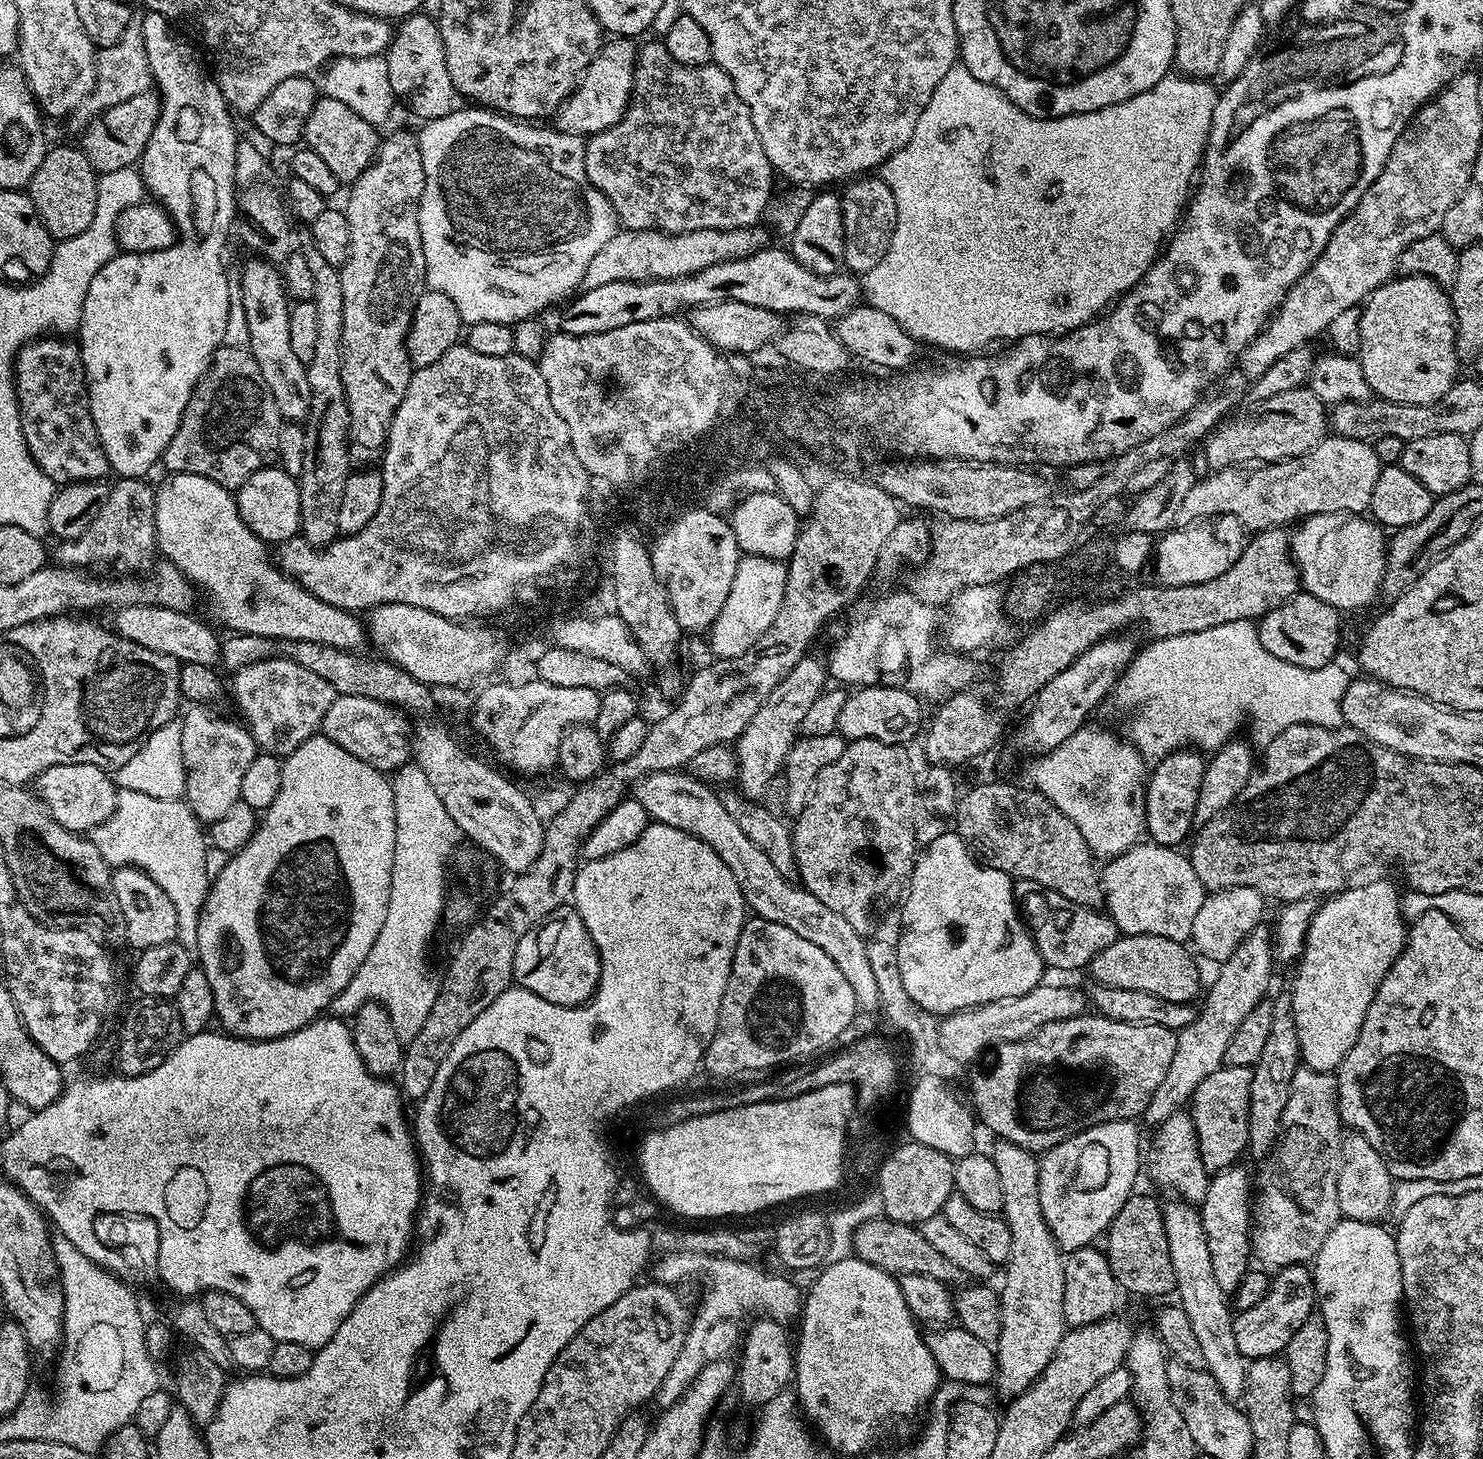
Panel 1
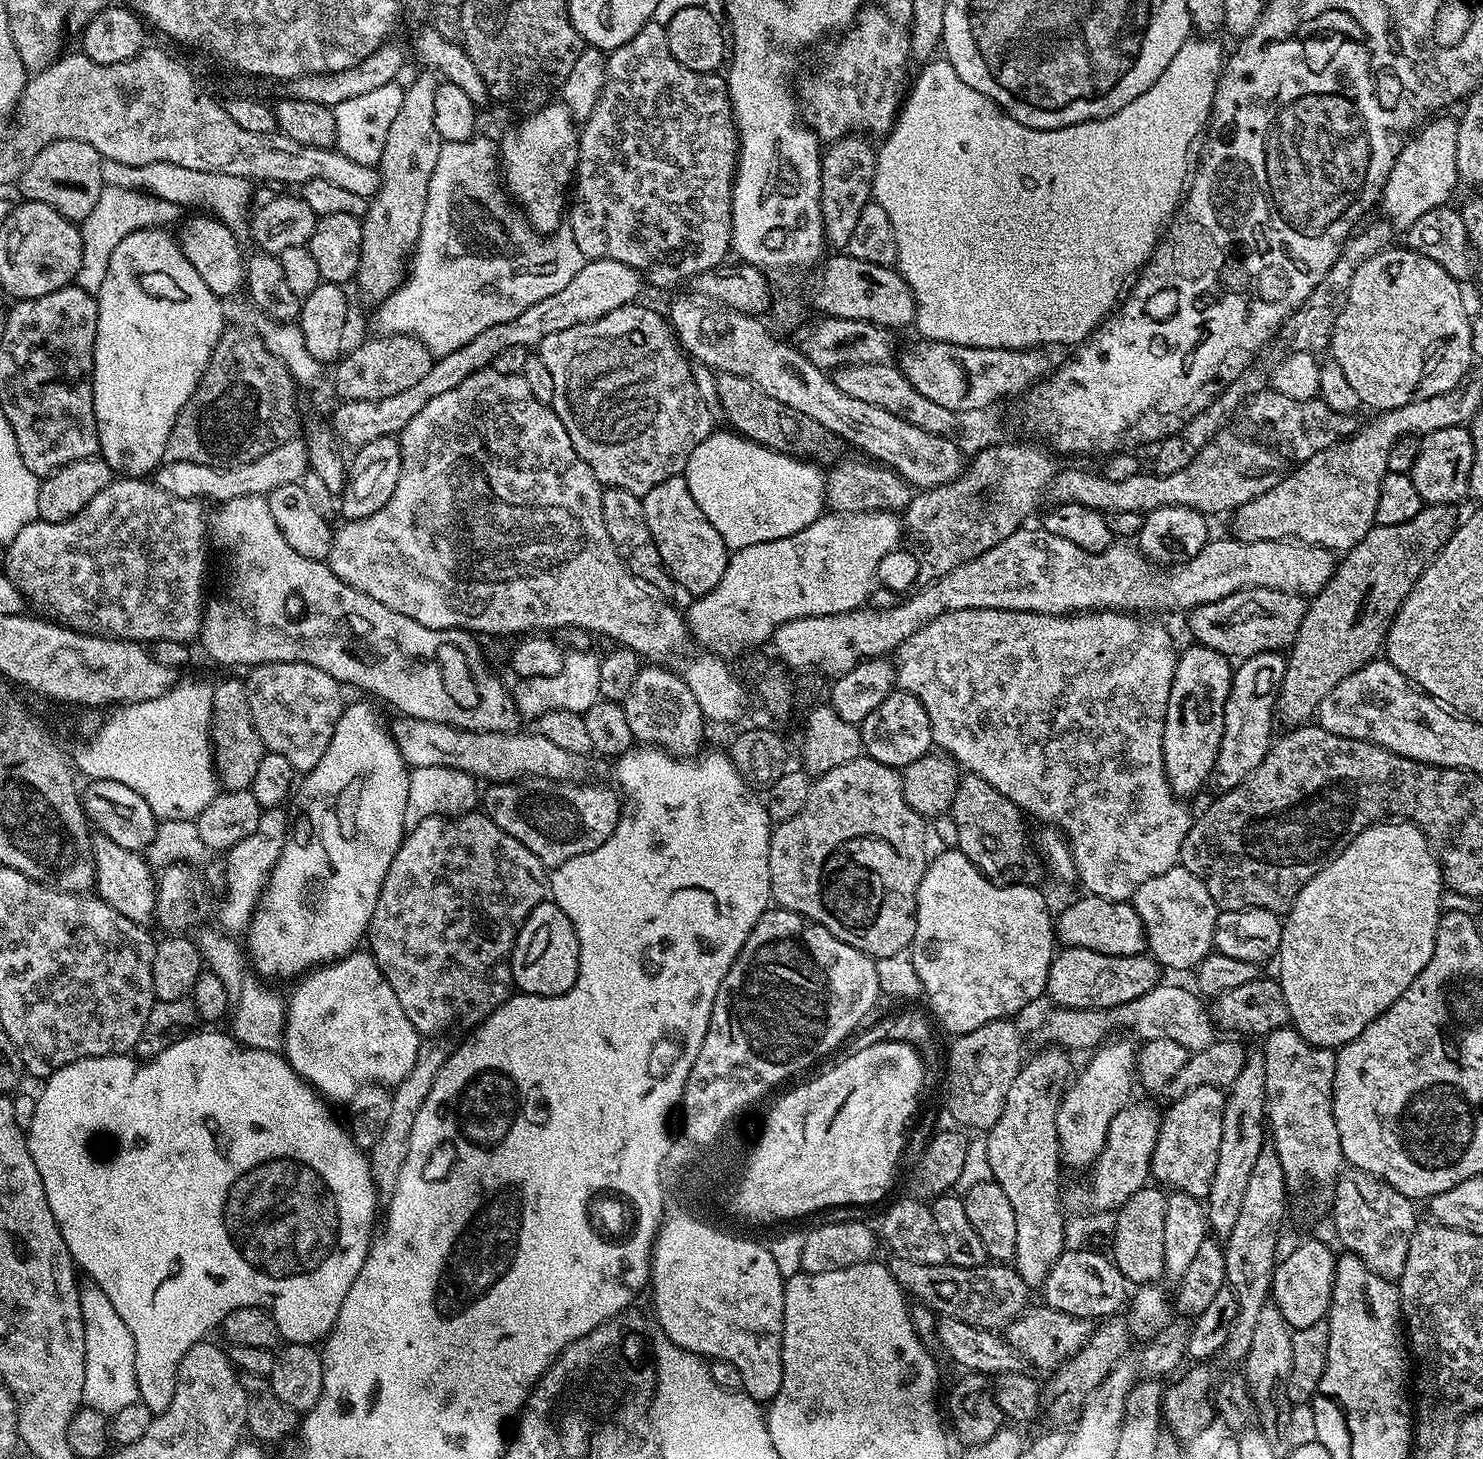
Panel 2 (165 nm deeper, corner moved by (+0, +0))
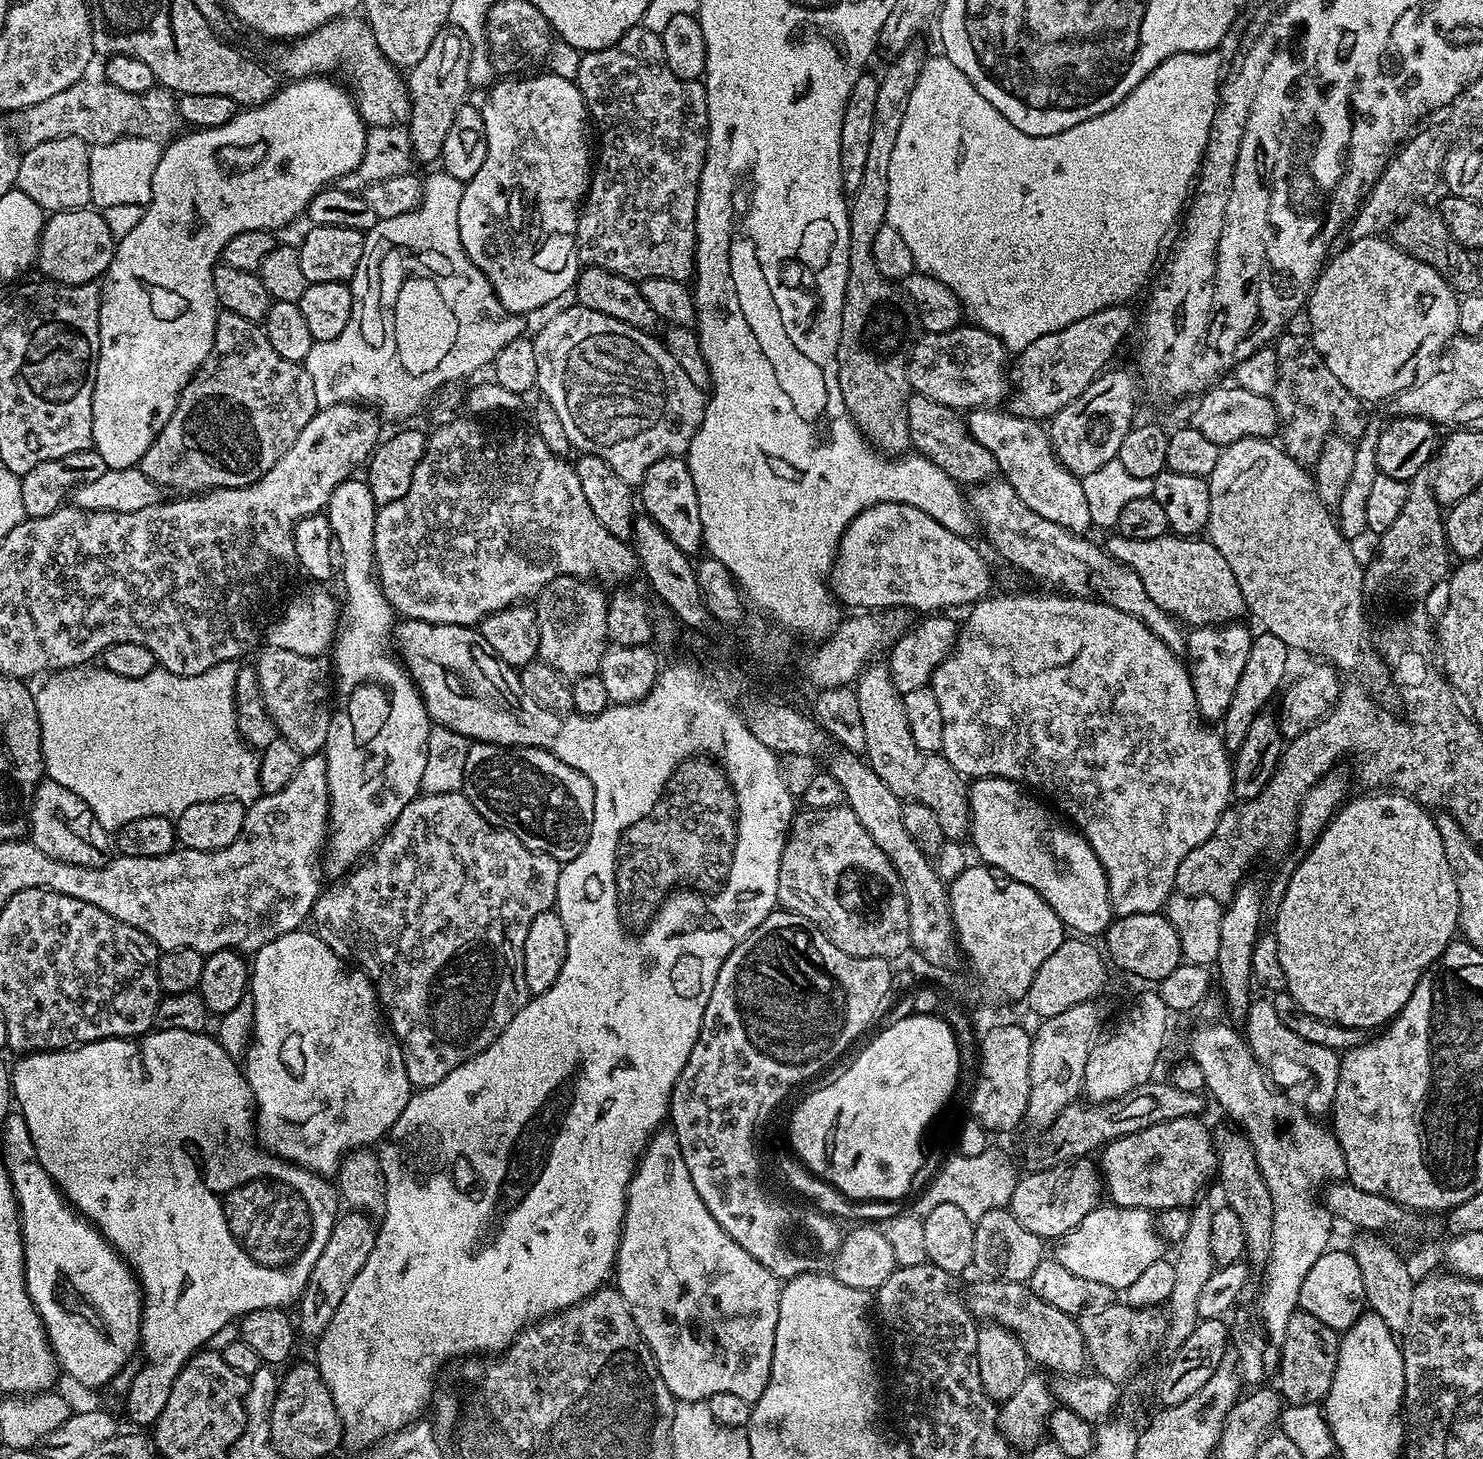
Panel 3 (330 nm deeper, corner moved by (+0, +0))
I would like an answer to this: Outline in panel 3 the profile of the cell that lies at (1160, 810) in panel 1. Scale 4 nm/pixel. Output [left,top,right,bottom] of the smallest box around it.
[1186,622,1254,721]

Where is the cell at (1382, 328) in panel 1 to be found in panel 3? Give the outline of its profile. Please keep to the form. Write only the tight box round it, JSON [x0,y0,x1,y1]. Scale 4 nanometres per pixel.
[1306,236,1460,402]

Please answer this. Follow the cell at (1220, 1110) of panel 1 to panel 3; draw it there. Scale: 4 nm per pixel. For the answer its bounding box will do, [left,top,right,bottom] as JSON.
[1098,1116,1218,1210]

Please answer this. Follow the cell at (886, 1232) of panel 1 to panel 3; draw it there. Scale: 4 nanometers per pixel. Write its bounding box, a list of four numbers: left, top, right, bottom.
[966,1279,1088,1376]

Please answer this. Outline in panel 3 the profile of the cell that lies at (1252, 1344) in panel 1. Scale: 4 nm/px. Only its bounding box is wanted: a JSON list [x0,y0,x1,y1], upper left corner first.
[1299,1250,1366,1334]

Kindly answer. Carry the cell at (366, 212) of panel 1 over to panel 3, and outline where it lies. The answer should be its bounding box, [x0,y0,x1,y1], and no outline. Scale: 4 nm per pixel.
[406,30,470,164]

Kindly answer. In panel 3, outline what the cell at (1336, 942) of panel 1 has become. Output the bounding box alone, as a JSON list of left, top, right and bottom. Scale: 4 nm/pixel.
[1274,790,1460,1030]

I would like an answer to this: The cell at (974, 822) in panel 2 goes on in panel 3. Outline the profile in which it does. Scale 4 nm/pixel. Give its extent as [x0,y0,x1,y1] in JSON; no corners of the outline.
[854,662,970,841]

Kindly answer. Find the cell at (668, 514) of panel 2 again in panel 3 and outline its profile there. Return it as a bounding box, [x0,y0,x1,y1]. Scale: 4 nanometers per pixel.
[638,456,704,554]

